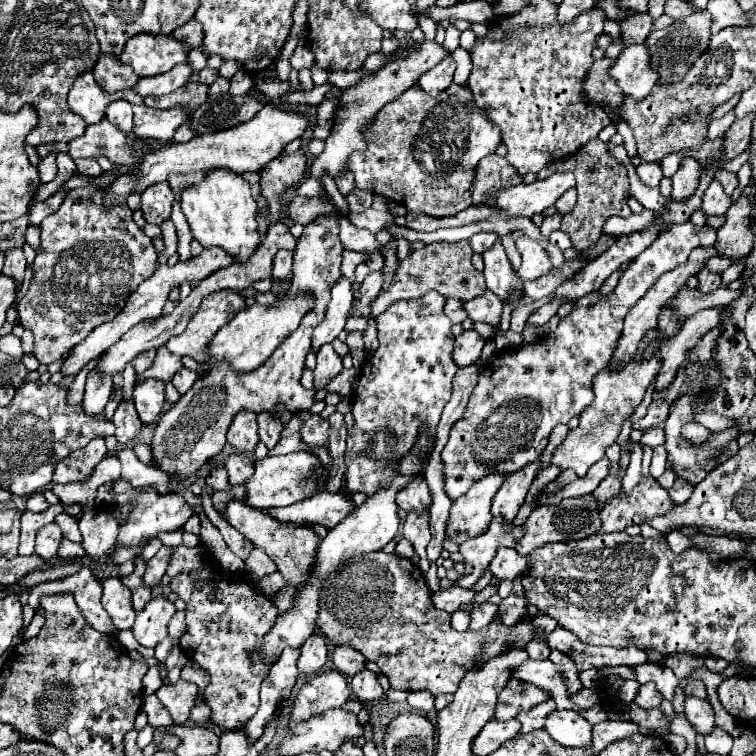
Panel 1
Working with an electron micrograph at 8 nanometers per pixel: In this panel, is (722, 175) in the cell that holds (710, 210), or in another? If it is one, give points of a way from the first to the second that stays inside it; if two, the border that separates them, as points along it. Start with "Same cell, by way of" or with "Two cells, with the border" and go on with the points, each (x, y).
Two cells, with the border (714, 179), (720, 182), (720, 185), (723, 186), (724, 191), (731, 197)

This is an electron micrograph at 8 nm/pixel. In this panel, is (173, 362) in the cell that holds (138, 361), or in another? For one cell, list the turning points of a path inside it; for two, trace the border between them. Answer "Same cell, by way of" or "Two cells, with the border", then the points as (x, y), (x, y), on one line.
Two cells, with the border (139, 372), (147, 371), (153, 365), (153, 362), (156, 358), (156, 351)

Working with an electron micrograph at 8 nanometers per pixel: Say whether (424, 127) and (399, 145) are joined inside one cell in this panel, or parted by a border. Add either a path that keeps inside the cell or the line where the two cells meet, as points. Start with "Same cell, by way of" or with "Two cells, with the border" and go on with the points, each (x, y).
Same cell, by way of (414, 138)

